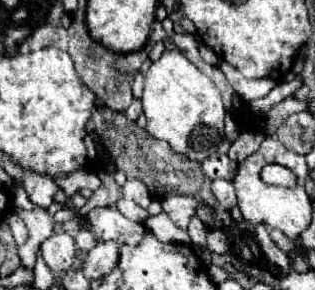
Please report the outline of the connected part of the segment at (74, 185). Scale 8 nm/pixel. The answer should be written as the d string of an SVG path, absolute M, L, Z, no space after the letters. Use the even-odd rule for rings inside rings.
M76 170L76 172L64 174L64 176L54 176L54 182L66 192L68 198L72 198L74 194L78 194L82 188L96 190L100 186L98 176L90 174L90 172L84 172L84 170Z

